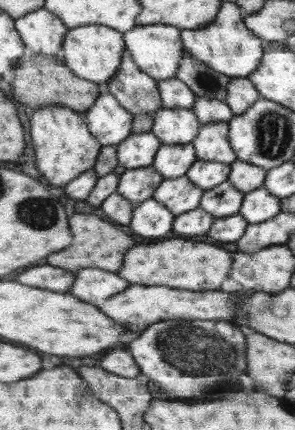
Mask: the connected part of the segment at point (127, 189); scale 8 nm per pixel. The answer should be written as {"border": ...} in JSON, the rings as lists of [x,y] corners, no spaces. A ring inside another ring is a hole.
{"border":[[[153,166],[129,169],[119,176],[116,191],[131,202],[140,204],[154,197],[155,189],[163,183],[164,179],[166,178],[163,174]]]}

